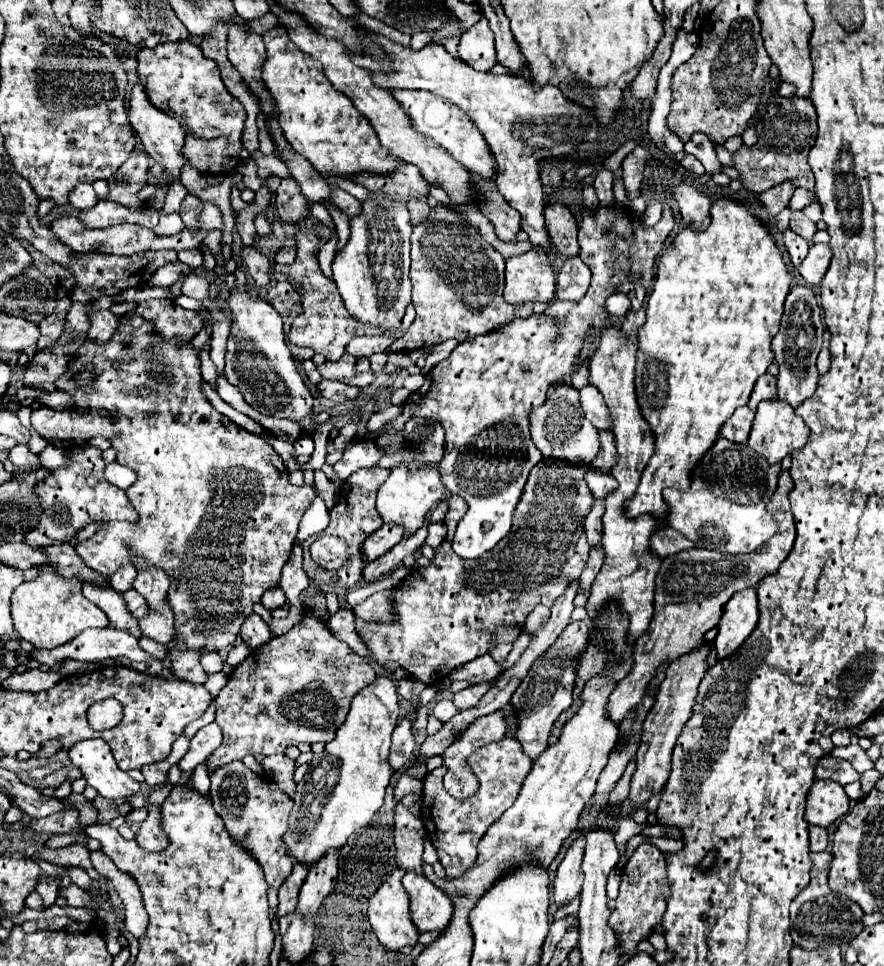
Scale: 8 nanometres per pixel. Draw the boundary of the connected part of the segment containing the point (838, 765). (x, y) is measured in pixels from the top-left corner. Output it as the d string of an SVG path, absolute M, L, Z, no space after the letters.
M824 756L816 764L816 778L828 778L838 784L848 784L854 780L860 780L860 774L846 762L846 760L836 760L832 756Z

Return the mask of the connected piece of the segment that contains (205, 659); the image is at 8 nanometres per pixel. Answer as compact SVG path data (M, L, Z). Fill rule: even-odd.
M202 652L202 668L206 674L214 674L214 672L220 672L222 670L222 658L218 652Z

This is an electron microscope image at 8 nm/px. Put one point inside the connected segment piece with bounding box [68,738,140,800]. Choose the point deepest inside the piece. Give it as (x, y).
(93, 758)

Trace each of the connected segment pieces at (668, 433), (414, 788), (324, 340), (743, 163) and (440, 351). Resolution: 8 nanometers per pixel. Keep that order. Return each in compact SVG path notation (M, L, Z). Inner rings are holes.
M718 196L712 202L708 228L680 228L660 254L656 282L646 300L646 322L638 330L636 352L638 404L654 430L656 450L642 472L634 498L628 502L630 516L648 512L662 522L668 512L662 490L668 486L686 490L690 486L692 468L716 442L720 424L724 424L736 408L748 404L756 380L774 362L770 342L778 332L790 282L792 274L768 226L758 220L744 202L726 196Z
M406 772L400 776L398 784L396 784L396 800L400 800L404 794L420 794L420 788L422 788L422 782L420 780L412 780Z
M304 222L296 224L296 260L292 264L278 264L276 270L292 278L300 286L302 312L294 318L290 328L290 342L300 348L310 348L316 354L322 354L326 360L340 360L344 356L346 344L354 336L380 336L380 328L368 322L360 322L344 306L342 296L336 292L336 282L326 278L318 266L318 244L320 238Z
M774 96L768 104L768 112L762 122L756 124L756 146L742 146L732 154L734 168L740 174L740 182L752 192L766 192L768 188L792 180L796 186L814 190L814 174L808 166L808 152L816 140L816 110L814 104L806 100Z
M449 339L442 344L432 347L432 351L425 360L423 370L429 372L436 364L448 358L458 344L459 342L456 339Z

